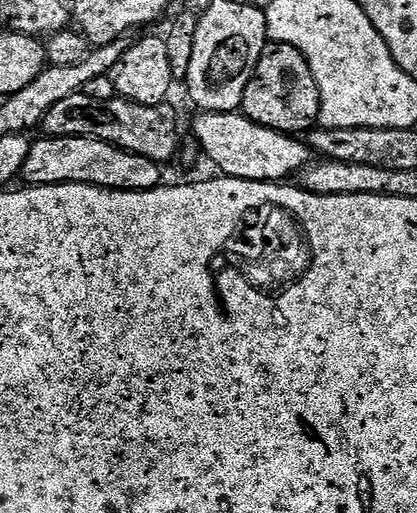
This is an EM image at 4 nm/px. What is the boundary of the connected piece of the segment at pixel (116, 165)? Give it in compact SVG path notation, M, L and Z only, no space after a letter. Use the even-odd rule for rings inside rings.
M41 136L41 141L36 141L32 146L27 146L20 162L19 180L25 186L34 185L96 185L100 189L125 189L131 193L155 189L161 184L161 166L155 161L146 159L146 155L131 153L120 149L117 145L106 143L102 139L93 137L50 137Z

